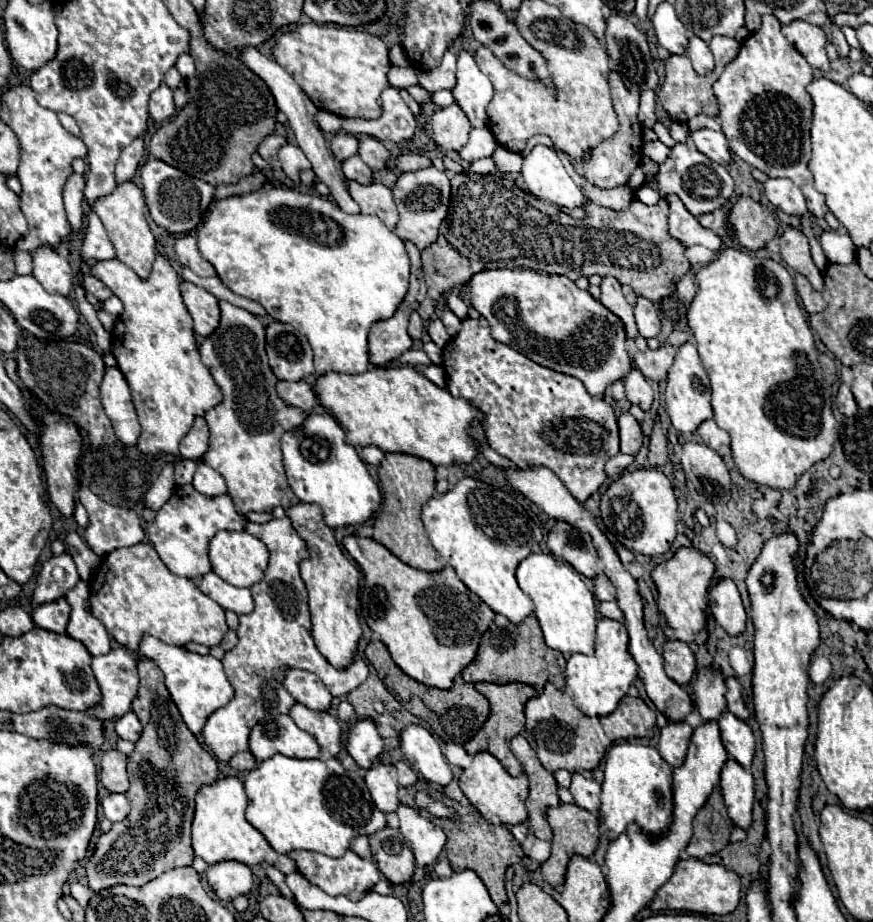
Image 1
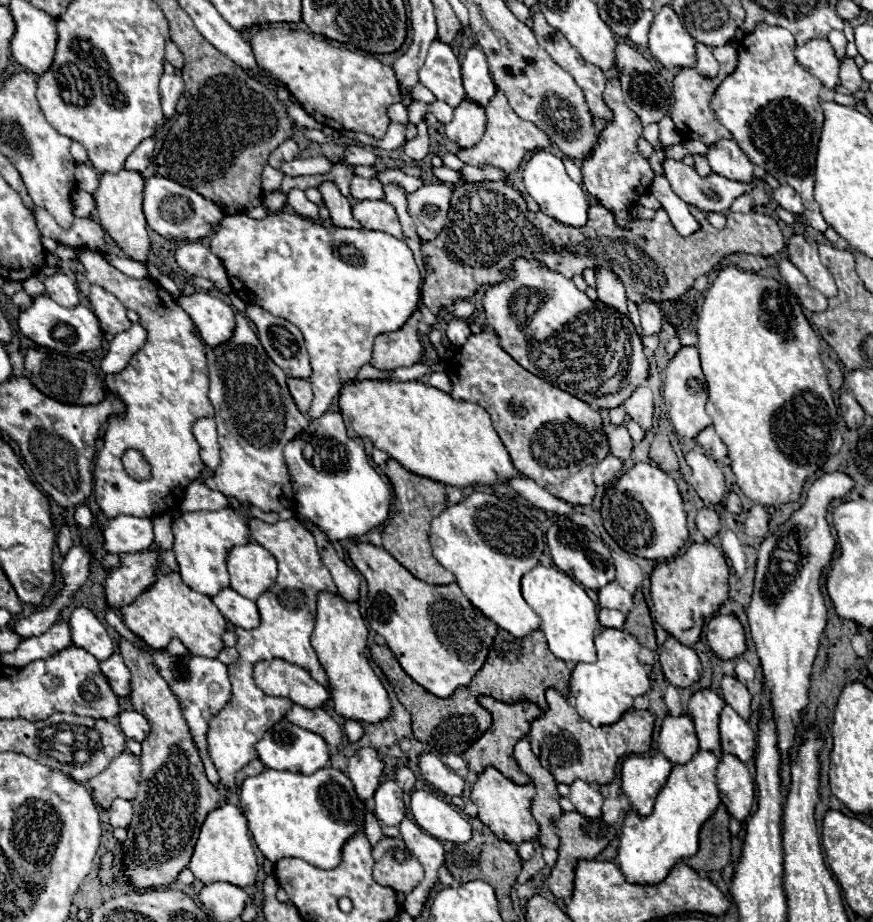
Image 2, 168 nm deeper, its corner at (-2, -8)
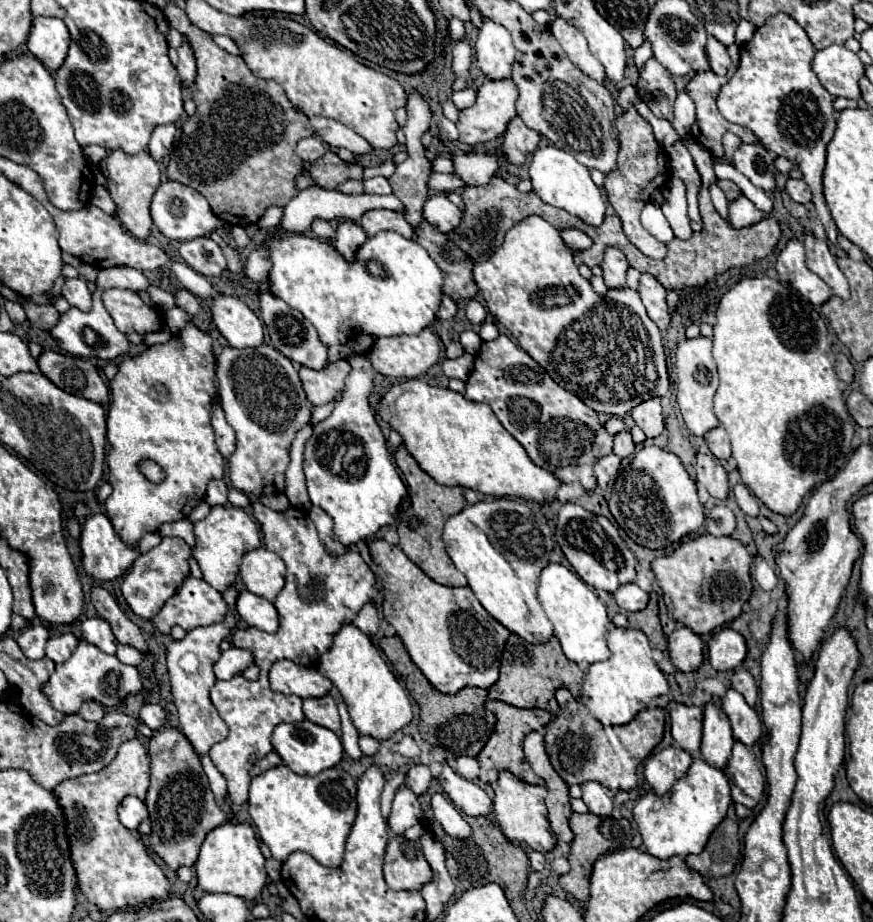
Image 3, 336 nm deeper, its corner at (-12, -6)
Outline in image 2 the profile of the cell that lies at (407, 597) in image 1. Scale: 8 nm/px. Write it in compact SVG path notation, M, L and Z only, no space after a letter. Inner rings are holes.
M358 542L348 550L348 556L352 564L358 568L358 572L368 582L368 598L366 598L366 624L378 632L388 648L394 652L396 660L400 662L402 670L418 682L422 688L432 692L438 698L448 698L454 694L458 686L468 686L472 676L482 668L488 648L492 646L492 640L498 632L498 626L486 618L478 608L470 604L470 600L462 594L460 586L456 582L446 586L430 586L416 576L412 576L400 562L396 562L384 548Z

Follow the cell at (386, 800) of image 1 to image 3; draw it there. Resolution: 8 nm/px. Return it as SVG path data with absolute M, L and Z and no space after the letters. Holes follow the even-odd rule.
M400 788L392 802L392 812L388 816L388 826L394 834L404 834L410 826L418 824L422 816L418 796L410 788Z

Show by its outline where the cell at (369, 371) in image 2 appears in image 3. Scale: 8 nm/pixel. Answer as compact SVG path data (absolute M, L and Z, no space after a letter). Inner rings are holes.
M346 360L330 362L322 370L312 370L312 368L302 366L300 378L302 378L308 400L314 406L320 406L338 398L344 390L344 378L348 372L350 372L350 366Z

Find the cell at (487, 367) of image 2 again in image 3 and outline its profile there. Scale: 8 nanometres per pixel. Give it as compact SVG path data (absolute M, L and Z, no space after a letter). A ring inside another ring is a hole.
M500 334L496 340L482 344L464 396L472 402L488 404L500 424L524 446L538 466L556 474L564 484L582 482L588 492L596 488L592 468L598 458L612 452L612 436L606 434L598 422L598 414L590 406L560 388L548 372L508 336Z

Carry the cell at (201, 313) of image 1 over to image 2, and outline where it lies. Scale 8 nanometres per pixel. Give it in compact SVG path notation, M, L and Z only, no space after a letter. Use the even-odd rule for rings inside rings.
M198 290L190 296L180 296L178 304L194 320L202 340L208 346L218 346L232 336L234 312L218 296L206 290Z

